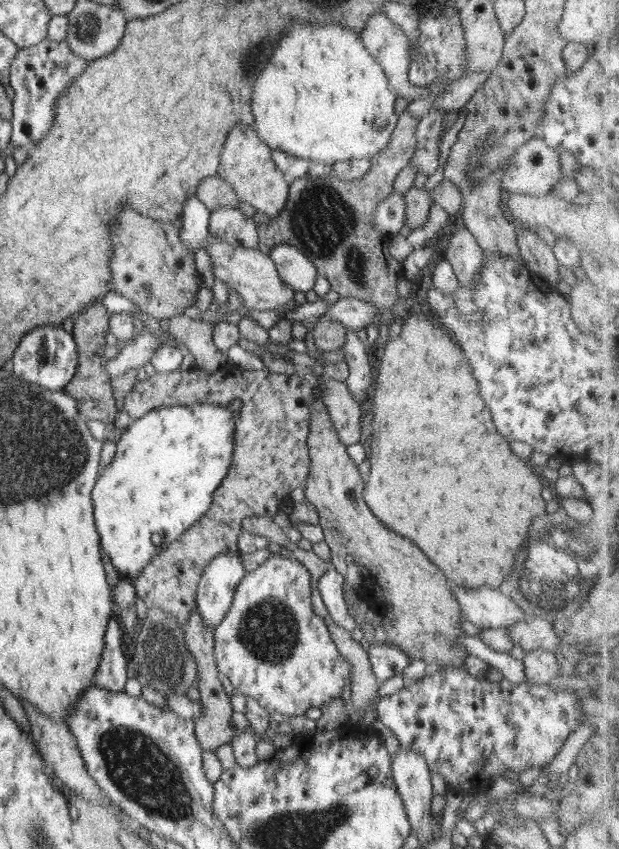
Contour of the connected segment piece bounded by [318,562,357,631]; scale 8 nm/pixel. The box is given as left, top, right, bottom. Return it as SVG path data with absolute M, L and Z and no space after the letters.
M331 562L327 563L328 569L318 580L318 592L330 618L342 626L344 630L354 630L356 621L348 611L345 601L344 576L340 574Z

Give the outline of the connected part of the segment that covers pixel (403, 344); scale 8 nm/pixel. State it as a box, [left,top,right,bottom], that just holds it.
[363,316,555,589]

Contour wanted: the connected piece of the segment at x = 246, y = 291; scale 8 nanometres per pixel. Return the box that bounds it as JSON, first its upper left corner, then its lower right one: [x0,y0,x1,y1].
[206,234,295,310]

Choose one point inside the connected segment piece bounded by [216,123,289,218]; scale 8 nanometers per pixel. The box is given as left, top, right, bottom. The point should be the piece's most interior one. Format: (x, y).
(246, 164)

